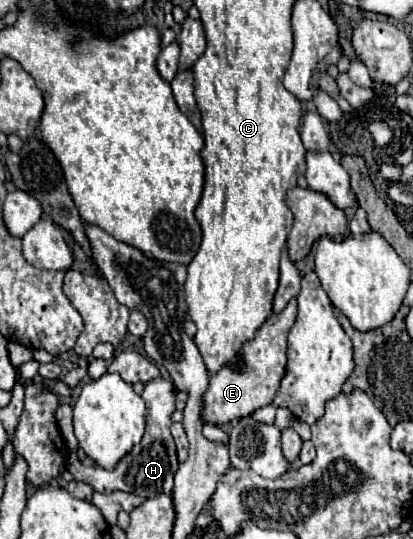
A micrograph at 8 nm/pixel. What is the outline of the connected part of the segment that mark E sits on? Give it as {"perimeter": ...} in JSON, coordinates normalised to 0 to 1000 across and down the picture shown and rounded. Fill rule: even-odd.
{"perimeter":[[[707,553],[683,579],[659,583],[630,605],[615,631],[591,638],[586,672],[576,686],[542,679],[528,694],[508,701],[508,720],[494,731],[494,783],[547,787],[567,776],[605,772],[615,761],[663,746],[673,731],[673,716],[692,698],[692,642],[697,642],[692,631],[697,631],[702,605],[712,605],[717,579],[722,579],[717,553]]]}

